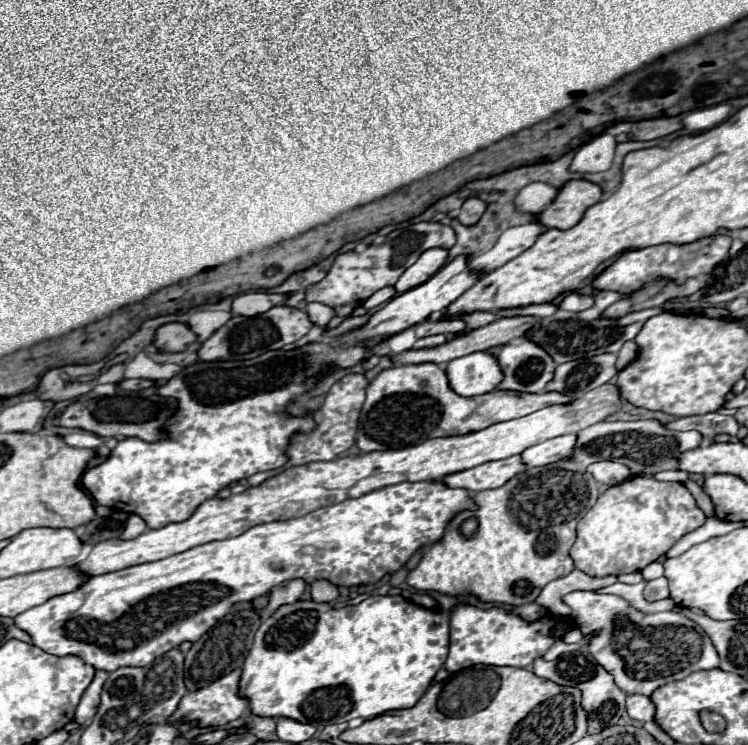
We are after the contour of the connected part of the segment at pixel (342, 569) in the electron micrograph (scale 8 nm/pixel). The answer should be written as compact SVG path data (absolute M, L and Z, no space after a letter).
M402 482L386 486L360 498L318 508L300 518L258 524L240 536L194 546L156 562L90 576L82 588L54 596L44 604L18 614L14 624L28 632L32 644L44 652L56 656L74 654L98 670L114 672L122 666L148 666L154 658L180 646L184 640L196 642L230 612L232 604L254 600L294 576L302 576L308 584L316 578L326 578L336 586L374 584L384 574L392 574L402 568L420 546L440 540L454 514L474 508L470 492L462 488L446 488L442 482Z

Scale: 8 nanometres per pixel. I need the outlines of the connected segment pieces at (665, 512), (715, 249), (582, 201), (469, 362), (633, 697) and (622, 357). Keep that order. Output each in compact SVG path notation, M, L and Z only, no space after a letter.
M630 476L622 484L610 486L596 504L586 512L586 516L578 522L578 536L570 550L574 566L590 576L618 576L628 572L638 572L654 562L658 556L666 554L674 542L678 542L684 534L696 530L706 520L704 512L696 506L694 498L690 496L688 488L680 482L658 482L654 478Z
M726 234L720 236L708 236L690 244L658 244L652 248L642 248L642 250L630 250L624 252L618 260L614 260L614 264L610 264L610 268L604 268L594 280L592 286L596 290L616 290L620 294L630 294L638 288L642 288L646 282L654 280L654 278L672 278L674 282L682 284L684 280L698 276L698 274L710 274L714 270L716 264L720 264L722 260L726 260L728 250L730 250L732 238Z
M568 180L558 190L558 196L550 202L550 206L540 212L538 220L546 228L572 228L580 222L580 218L592 204L600 202L600 198L602 190L596 184L588 180Z
M472 352L450 360L446 364L446 376L450 380L450 388L468 398L492 392L502 380L502 370L498 368L496 358L488 352Z
M630 694L626 700L626 710L630 714L630 718L638 720L638 722L648 722L654 720L654 704L648 696L638 696L638 694Z
M626 342L626 344L620 348L620 352L618 352L616 368L618 368L618 370L626 368L636 356L638 356L638 346L636 346L636 342Z

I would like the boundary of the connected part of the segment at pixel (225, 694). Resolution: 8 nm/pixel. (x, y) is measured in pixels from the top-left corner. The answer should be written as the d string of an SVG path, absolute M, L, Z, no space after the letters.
M236 668L234 672L218 678L216 682L188 692L178 710L168 718L170 724L180 724L184 720L198 720L198 726L226 726L228 722L236 720L246 708L248 700L240 696L238 682L242 670Z

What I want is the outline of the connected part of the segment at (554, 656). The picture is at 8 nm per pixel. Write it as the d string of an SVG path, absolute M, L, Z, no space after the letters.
M558 638L556 644L546 652L546 656L543 656L543 659L548 661L557 660L565 654L571 654L577 651L580 647L580 644L566 644L562 638Z

